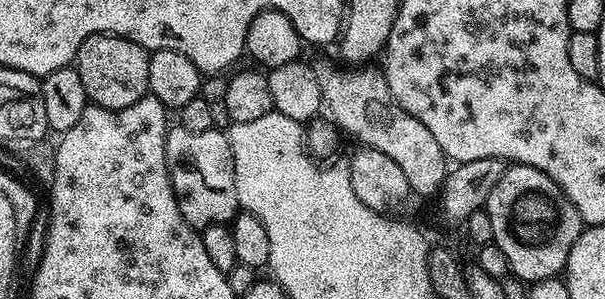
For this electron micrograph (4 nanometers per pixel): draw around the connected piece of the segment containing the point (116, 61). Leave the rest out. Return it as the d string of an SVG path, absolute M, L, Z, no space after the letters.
M92 35L79 45L75 66L90 104L118 111L149 94L149 56L145 48L118 35Z

